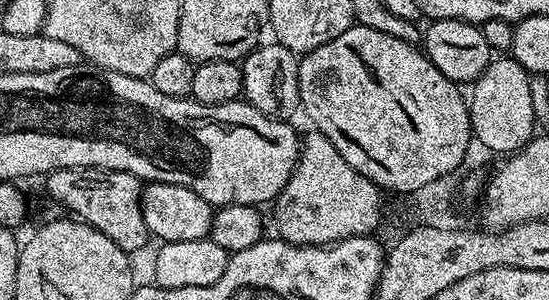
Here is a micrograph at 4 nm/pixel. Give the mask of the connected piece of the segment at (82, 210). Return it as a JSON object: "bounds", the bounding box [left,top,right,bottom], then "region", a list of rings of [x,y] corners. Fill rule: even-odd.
{"bounds":[46,168,149,254],"region":[[[59,168],[46,173],[47,192],[59,204],[68,208],[83,223],[101,234],[113,238],[117,246],[128,254],[149,240],[143,217],[144,181],[128,172],[114,172],[108,168]]]}

